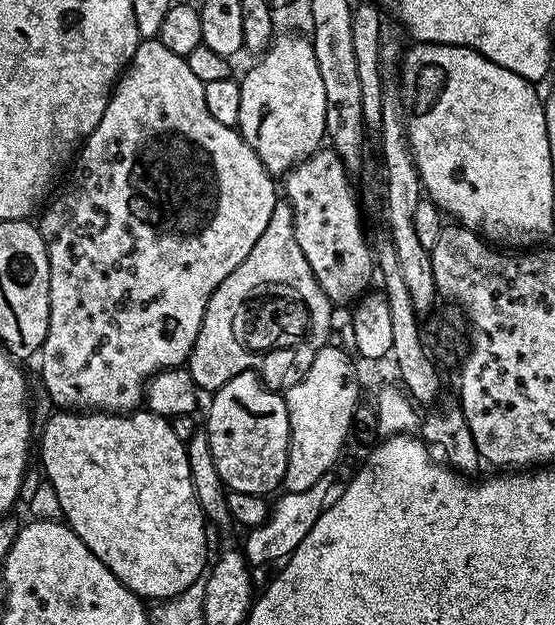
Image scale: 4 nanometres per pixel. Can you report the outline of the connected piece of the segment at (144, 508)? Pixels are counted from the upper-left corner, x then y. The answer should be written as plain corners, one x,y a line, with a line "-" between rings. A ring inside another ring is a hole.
150,411
55,412
59,413
53,414
43,429
39,457
43,460
42,476
56,492
62,520
113,571
115,578
141,599
177,596
200,580
209,565
209,525
193,491
186,444
173,431
171,421

